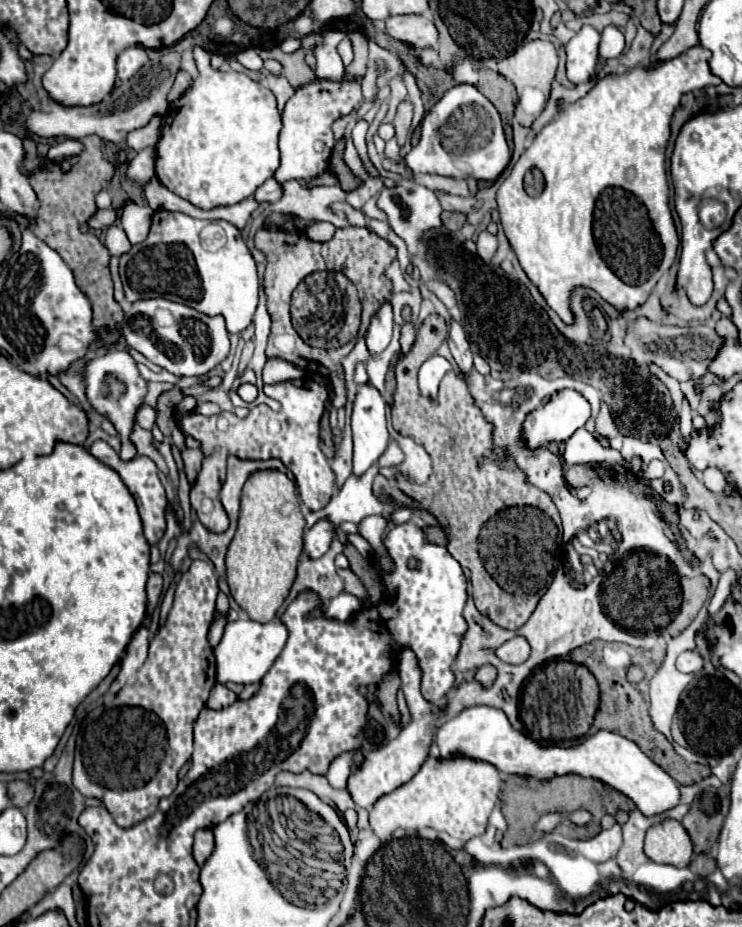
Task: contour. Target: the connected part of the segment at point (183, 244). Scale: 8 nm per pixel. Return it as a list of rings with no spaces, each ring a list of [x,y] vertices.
[[[155,211],[149,237],[119,257],[119,271],[129,301],[169,297],[209,317],[223,315],[229,333],[243,333],[259,303],[257,263],[241,231],[229,221],[201,221],[177,211]]]

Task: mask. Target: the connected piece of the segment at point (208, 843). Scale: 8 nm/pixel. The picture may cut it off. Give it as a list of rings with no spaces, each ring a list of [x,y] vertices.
[[[201,829],[195,833],[195,843],[193,843],[193,859],[201,867],[207,857],[213,853],[213,833],[209,829]]]

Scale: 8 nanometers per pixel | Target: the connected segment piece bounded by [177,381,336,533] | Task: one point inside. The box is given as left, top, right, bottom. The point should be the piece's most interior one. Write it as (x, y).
(292, 435)

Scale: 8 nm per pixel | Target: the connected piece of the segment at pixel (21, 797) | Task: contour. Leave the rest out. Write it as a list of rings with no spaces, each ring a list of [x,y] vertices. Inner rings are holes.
[[[11,781],[7,787],[9,787],[11,803],[19,809],[25,809],[31,803],[31,797],[35,795],[33,785],[27,783],[27,781]]]

